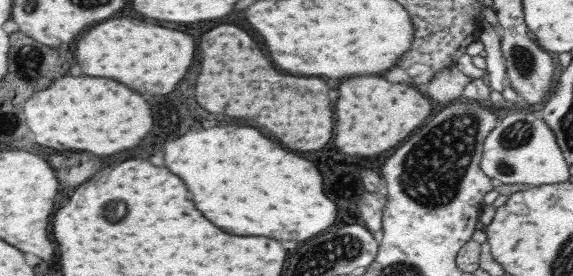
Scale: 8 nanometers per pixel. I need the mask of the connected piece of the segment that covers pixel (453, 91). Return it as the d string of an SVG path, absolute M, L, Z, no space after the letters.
M455 66L444 68L435 72L433 79L429 79L427 86L427 96L433 98L438 103L451 104L461 99L465 85L473 78L462 74Z

